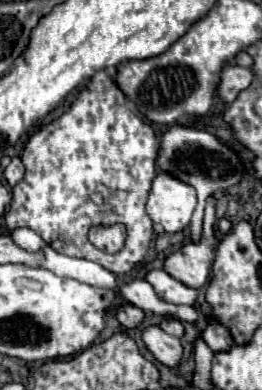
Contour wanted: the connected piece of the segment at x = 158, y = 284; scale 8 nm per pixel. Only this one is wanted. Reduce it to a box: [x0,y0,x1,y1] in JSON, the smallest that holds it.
[146,270,198,304]

